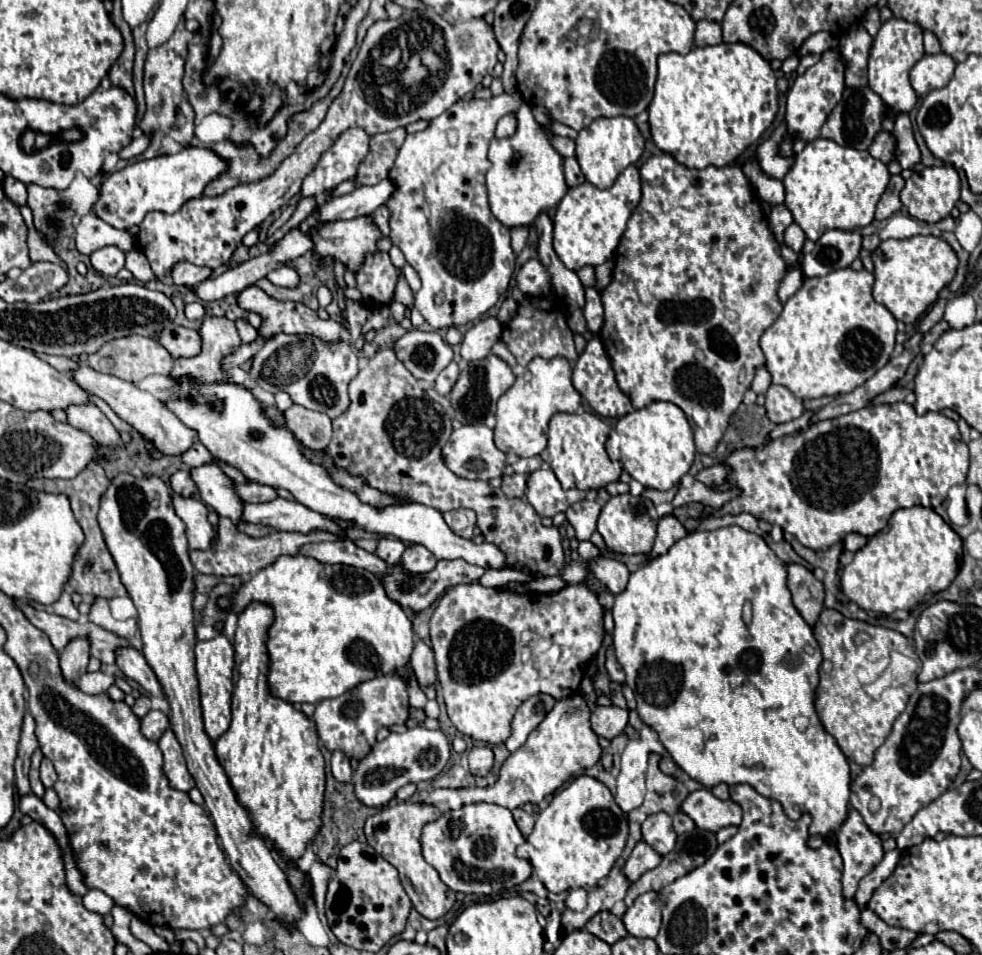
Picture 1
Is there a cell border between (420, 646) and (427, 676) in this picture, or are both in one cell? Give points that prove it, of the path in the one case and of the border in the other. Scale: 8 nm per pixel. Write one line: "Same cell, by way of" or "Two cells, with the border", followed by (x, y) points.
Same cell, by way of (425, 676)

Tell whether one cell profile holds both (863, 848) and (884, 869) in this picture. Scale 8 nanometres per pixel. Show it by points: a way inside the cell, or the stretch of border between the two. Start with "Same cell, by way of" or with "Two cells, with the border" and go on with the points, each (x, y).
Two cells, with the border (855, 900), (859, 881), (881, 862), (884, 852)

